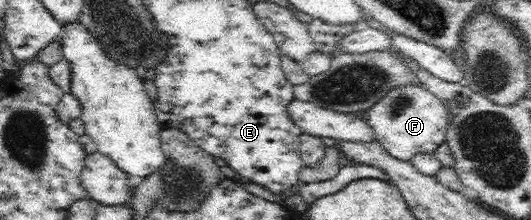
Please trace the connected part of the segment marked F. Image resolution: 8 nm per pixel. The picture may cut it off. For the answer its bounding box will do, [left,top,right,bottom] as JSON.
[364,85,449,161]

